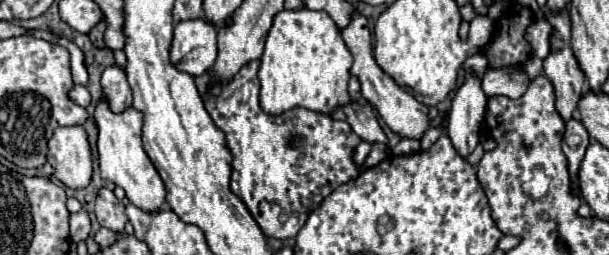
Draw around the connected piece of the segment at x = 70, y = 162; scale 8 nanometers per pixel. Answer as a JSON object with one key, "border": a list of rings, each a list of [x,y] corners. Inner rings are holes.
{"border":[[[57,126],[47,142],[47,162],[69,188],[85,188],[91,180],[91,148],[83,126]]]}

